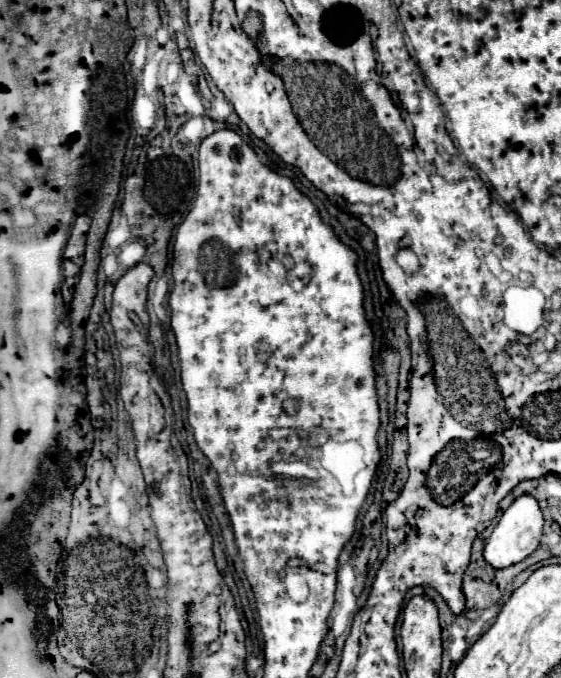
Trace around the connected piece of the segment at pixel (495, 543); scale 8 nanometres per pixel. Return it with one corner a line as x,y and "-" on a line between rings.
525,493
511,503
511,507
503,513
501,521
493,529
491,537
487,539
485,553
483,553
485,561
491,563
491,567
499,567
499,569
519,563
537,549
541,533
543,533
543,511
539,507
539,501
533,495

